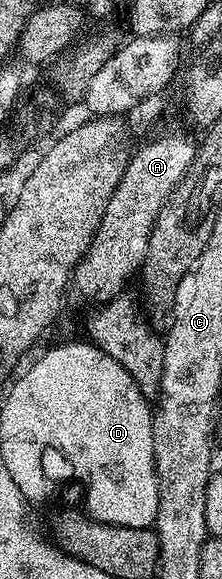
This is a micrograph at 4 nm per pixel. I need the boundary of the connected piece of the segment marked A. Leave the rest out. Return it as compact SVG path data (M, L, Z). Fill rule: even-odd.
M161 134L132 151L87 252L71 271L71 286L79 297L98 298L96 301L104 304L126 289L129 273L140 271L145 262L149 237L163 204L193 165L196 154L195 142L185 134Z

